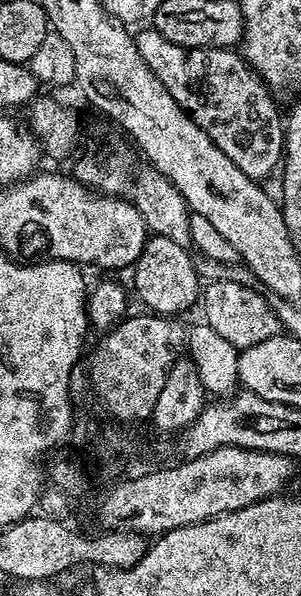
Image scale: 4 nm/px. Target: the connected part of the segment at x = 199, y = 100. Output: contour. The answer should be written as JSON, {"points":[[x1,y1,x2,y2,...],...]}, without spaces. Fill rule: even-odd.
{"points":[[151,26,140,31,135,33,134,39,138,54,142,54,146,66,150,66,158,82,162,82,162,86,170,90,170,98,174,98,174,102,182,106,182,110,195,124,206,130,214,146,218,146,218,150,222,150,222,154,226,154,226,158,230,158,230,162,234,162,234,166,238,166,242,174,246,174,251,180,264,182,275,168,277,171,281,167,284,154,282,112,276,109,276,104,272,101,273,93,264,79,244,61,239,51,232,48,183,48,170,42,170,38,162,38,162,34,158,34]]}

